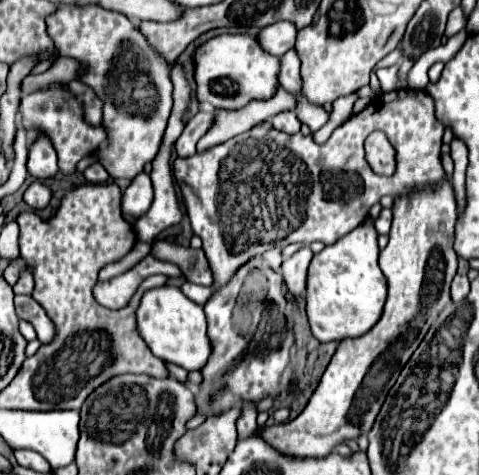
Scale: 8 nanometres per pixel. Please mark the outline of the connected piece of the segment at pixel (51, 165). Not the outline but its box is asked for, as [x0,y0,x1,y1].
[28,132,58,178]

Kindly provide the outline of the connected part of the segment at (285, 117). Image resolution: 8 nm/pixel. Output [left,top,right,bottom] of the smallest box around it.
[272,112,300,134]

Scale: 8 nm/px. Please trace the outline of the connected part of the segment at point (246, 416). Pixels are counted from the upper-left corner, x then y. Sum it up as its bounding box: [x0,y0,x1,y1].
[236,400,258,440]

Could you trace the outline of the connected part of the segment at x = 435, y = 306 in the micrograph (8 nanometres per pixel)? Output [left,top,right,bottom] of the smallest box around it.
[256,182,458,458]

